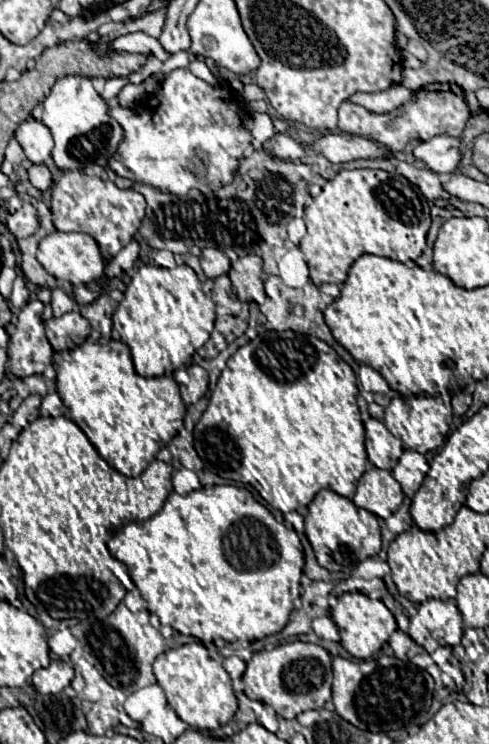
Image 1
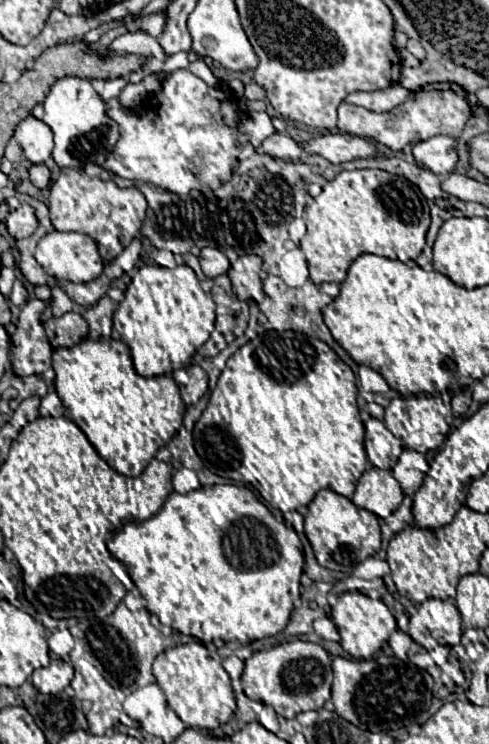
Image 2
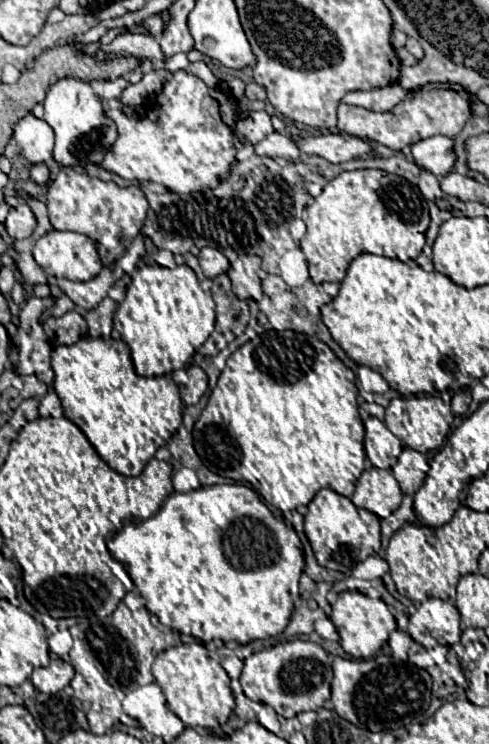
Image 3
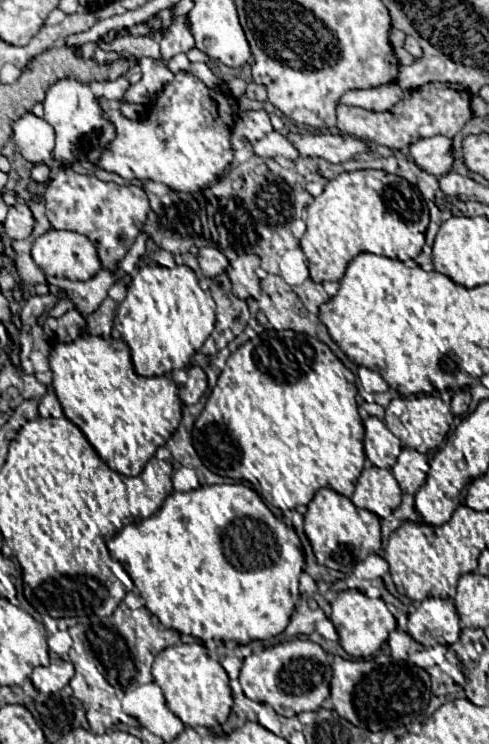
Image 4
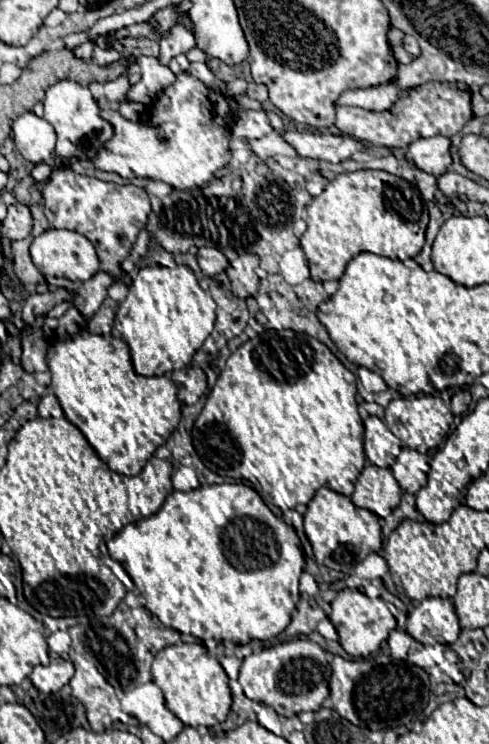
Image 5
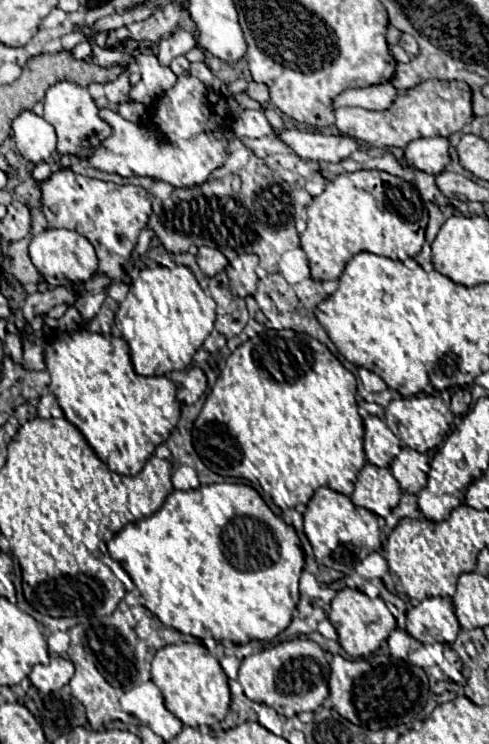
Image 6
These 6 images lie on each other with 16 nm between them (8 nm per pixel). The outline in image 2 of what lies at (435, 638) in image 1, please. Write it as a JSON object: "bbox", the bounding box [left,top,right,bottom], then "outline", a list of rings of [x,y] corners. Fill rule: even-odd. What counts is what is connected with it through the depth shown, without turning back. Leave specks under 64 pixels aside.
{"bbox":[408,598,462,650],"outline":[[[430,598],[418,606],[418,612],[410,618],[410,630],[408,634],[426,650],[432,650],[434,646],[454,646],[460,644],[462,636],[462,616],[458,614],[454,602],[444,602]],[[434,604],[434,606],[428,606]],[[426,614],[440,614],[438,616],[426,616]]]}

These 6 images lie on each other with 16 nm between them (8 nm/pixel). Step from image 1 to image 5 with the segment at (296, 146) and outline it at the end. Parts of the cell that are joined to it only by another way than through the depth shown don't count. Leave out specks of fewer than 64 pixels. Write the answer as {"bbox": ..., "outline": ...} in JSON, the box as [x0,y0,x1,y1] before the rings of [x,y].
{"bbox":[248,132,296,158],"outline":[[[274,132],[274,138],[272,136],[266,136],[262,140],[252,140],[248,142],[252,146],[252,150],[260,156],[260,158],[268,158],[268,156],[274,156],[274,154],[284,154],[284,156],[296,156],[296,152],[292,152],[292,146],[290,144],[284,144],[284,140],[280,140],[280,134]]]}

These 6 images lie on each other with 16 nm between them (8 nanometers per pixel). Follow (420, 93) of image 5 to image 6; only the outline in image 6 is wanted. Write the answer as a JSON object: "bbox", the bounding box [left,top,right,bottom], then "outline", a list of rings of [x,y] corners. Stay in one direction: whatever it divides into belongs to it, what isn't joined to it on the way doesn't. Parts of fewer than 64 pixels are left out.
{"bbox":[336,80,472,148],"outline":[[[428,80],[424,84],[418,84],[416,88],[410,88],[408,92],[402,92],[392,108],[384,112],[372,112],[362,108],[336,108],[336,128],[358,140],[372,146],[396,146],[406,148],[412,140],[418,138],[430,138],[430,136],[450,136],[458,130],[462,130],[464,124],[472,120],[472,92],[464,82],[440,82],[440,80]]]}

